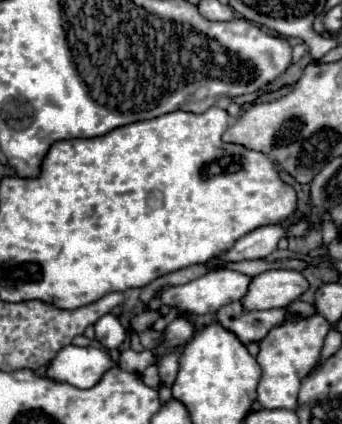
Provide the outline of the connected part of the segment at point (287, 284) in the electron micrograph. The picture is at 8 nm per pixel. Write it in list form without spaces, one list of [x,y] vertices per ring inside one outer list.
[[[270,270],[252,278],[248,296],[242,298],[248,310],[284,308],[298,300],[308,288],[308,280],[296,270]]]

